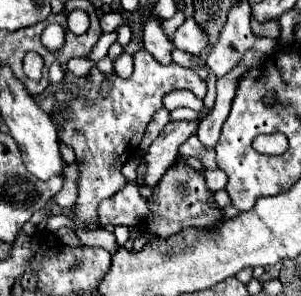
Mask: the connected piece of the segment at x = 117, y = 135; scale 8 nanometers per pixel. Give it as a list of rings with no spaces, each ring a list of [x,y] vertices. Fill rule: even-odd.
[[[140,49],[134,55],[134,73],[128,79],[118,77],[116,73],[104,73],[104,81],[110,83],[112,89],[108,97],[102,95],[102,89],[98,91],[98,97],[94,103],[86,103],[86,97],[90,95],[92,89],[92,79],[90,75],[76,77],[74,73],[66,71],[62,89],[72,95],[68,105],[54,103],[52,115],[62,113],[68,109],[66,121],[58,123],[58,143],[64,143],[74,149],[76,153],[76,165],[80,171],[80,177],[76,181],[78,185],[78,199],[74,203],[74,213],[80,221],[80,225],[86,223],[98,223],[98,205],[118,193],[124,185],[126,179],[122,175],[124,163],[136,153],[140,142],[146,131],[146,125],[154,117],[154,113],[162,107],[162,99],[170,91],[178,89],[188,89],[200,99],[206,97],[206,81],[202,81],[192,69],[180,67],[176,63],[162,65],[158,63],[146,49]],[[76,87],[76,95],[72,89]]]

